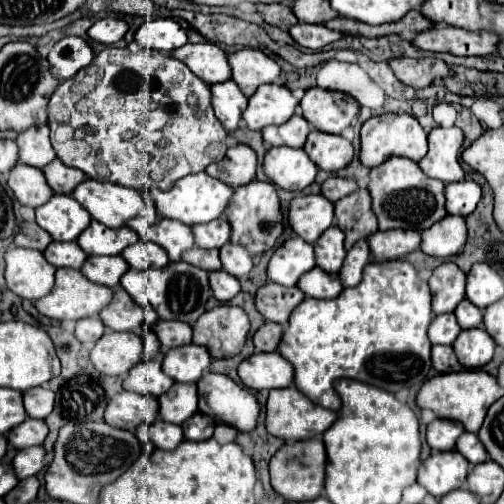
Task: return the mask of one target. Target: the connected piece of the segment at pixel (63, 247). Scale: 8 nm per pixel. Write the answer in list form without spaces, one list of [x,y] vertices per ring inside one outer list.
[[[50,242],[50,246],[44,250],[44,256],[56,268],[82,268],[88,258],[78,242]]]

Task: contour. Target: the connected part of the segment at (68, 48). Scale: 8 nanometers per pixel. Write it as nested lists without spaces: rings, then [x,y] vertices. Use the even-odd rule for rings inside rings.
[[[66,36],[60,42],[56,42],[48,54],[50,72],[58,80],[72,78],[80,68],[86,68],[94,60],[94,52],[88,46],[84,38],[78,36]]]

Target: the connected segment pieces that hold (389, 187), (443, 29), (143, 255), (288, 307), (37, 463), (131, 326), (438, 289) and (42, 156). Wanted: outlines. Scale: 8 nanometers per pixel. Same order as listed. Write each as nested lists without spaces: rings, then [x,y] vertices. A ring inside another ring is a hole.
[[[388,158],[382,166],[376,166],[370,172],[370,184],[368,184],[370,196],[372,196],[372,210],[378,218],[380,230],[392,230],[392,228],[414,228],[414,230],[426,230],[434,222],[442,220],[448,212],[444,208],[444,184],[440,180],[428,178],[418,162],[410,158]]]
[[[438,26],[422,30],[412,44],[428,52],[448,52],[454,56],[488,56],[496,52],[498,36],[492,32],[470,32],[454,26]]]
[[[136,242],[132,244],[130,248],[126,248],[122,252],[122,258],[132,266],[132,268],[138,268],[138,270],[146,270],[146,268],[162,268],[166,266],[170,260],[168,260],[168,254],[154,242]]]
[[[266,284],[258,290],[256,294],[256,308],[258,312],[270,320],[270,322],[278,322],[282,326],[288,324],[288,318],[292,314],[292,310],[304,300],[304,292],[294,286],[294,288],[286,288],[280,284]]]
[[[30,446],[26,450],[20,450],[14,458],[14,472],[18,474],[18,478],[28,478],[28,476],[34,476],[38,474],[42,468],[44,468],[44,456],[46,456],[46,450],[44,446]]]
[[[122,288],[114,290],[114,302],[100,314],[110,330],[136,330],[144,324],[144,310]]]
[[[452,262],[440,264],[430,280],[432,290],[432,310],[434,314],[446,314],[454,312],[458,302],[464,300],[464,288],[466,288],[466,274]]]
[[[48,126],[24,130],[18,134],[16,142],[18,142],[22,164],[34,166],[34,168],[44,168],[56,158],[56,152],[54,152],[54,148],[50,144],[50,136],[48,136]]]

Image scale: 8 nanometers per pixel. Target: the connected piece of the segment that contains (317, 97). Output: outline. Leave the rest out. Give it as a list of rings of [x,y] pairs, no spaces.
[[[310,88],[306,90],[304,98],[300,100],[304,118],[318,130],[328,134],[342,134],[352,120],[358,116],[360,104],[344,92],[332,92],[324,88]]]

